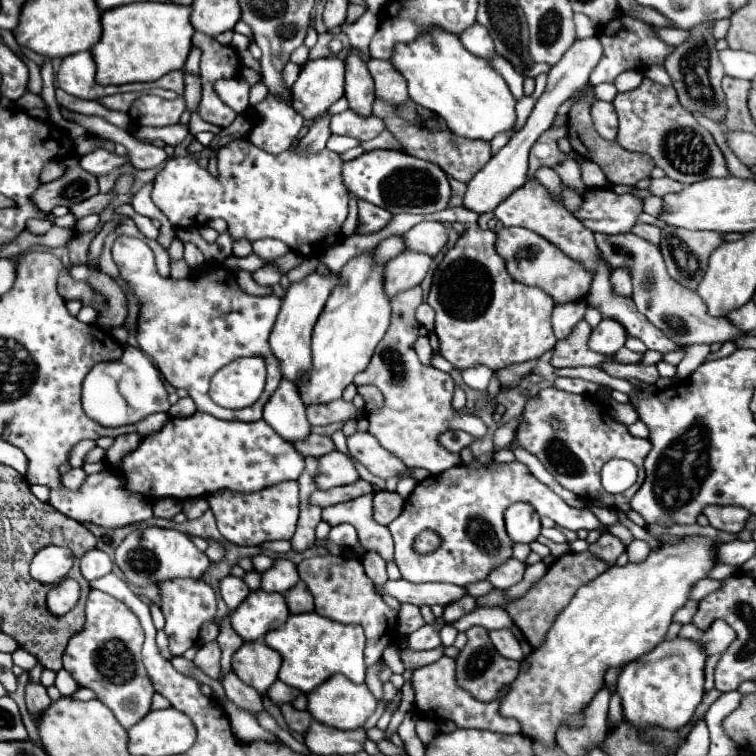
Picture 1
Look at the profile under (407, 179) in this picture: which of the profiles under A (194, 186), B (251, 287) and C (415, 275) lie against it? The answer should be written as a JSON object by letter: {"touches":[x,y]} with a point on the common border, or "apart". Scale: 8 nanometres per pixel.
{"A":{"touches":[342,178]},"B":"apart","C":"apart"}

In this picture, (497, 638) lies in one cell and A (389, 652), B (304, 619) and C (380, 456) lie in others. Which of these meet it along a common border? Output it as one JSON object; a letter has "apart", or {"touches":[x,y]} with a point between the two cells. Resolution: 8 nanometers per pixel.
{"A":"apart","B":"apart","C":"apart"}

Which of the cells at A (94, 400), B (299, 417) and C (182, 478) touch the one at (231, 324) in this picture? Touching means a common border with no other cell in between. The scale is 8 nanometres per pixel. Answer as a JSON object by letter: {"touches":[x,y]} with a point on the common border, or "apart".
{"A":{"touches":[154,364]},"B":{"touches":[269,397]},"C":{"touches":[227,420]}}

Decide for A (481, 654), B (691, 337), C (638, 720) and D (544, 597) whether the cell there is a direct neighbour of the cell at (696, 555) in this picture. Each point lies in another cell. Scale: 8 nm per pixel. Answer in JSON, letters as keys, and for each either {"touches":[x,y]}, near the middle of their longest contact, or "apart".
{"A":{"touches":[517,673]},"B":"apart","C":{"touches":[643,655]},"D":{"touches":[566,606]}}

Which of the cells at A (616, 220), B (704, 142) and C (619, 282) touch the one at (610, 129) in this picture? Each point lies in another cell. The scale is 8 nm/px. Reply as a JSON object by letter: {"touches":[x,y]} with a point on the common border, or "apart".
{"A":"apart","B":{"touches":[617,118]},"C":"apart"}

